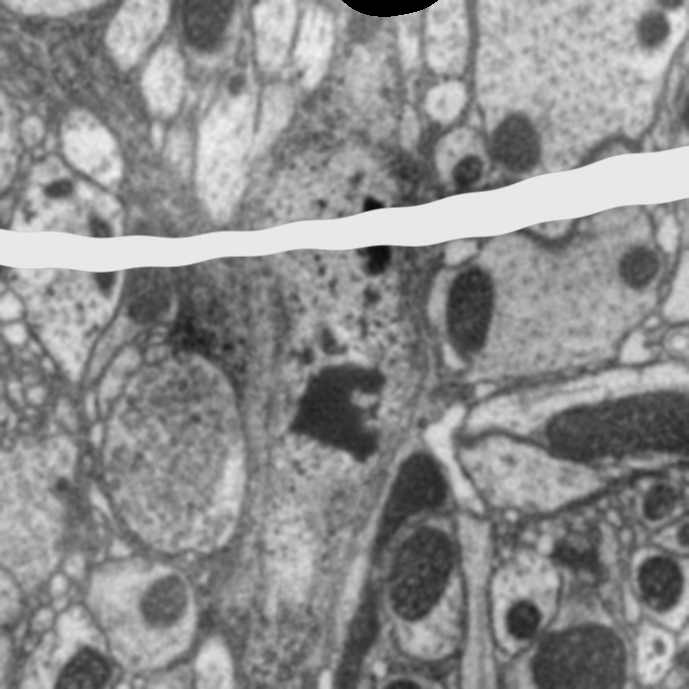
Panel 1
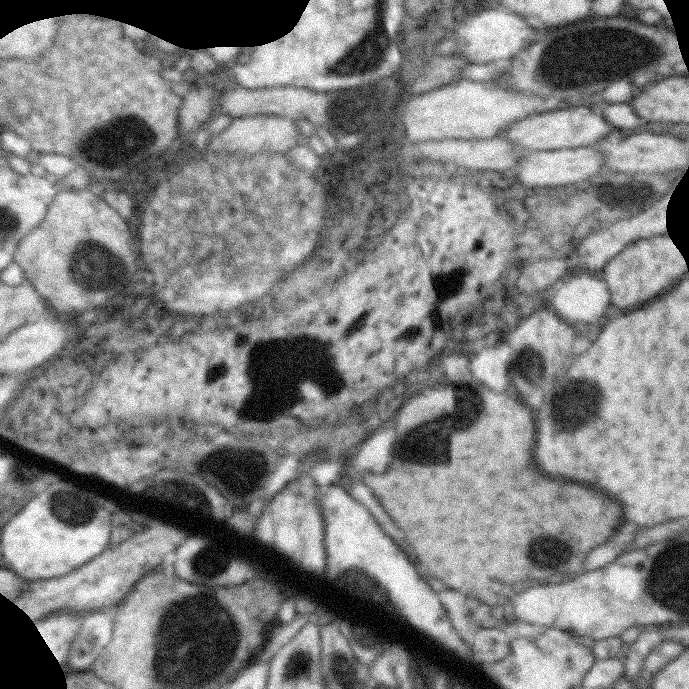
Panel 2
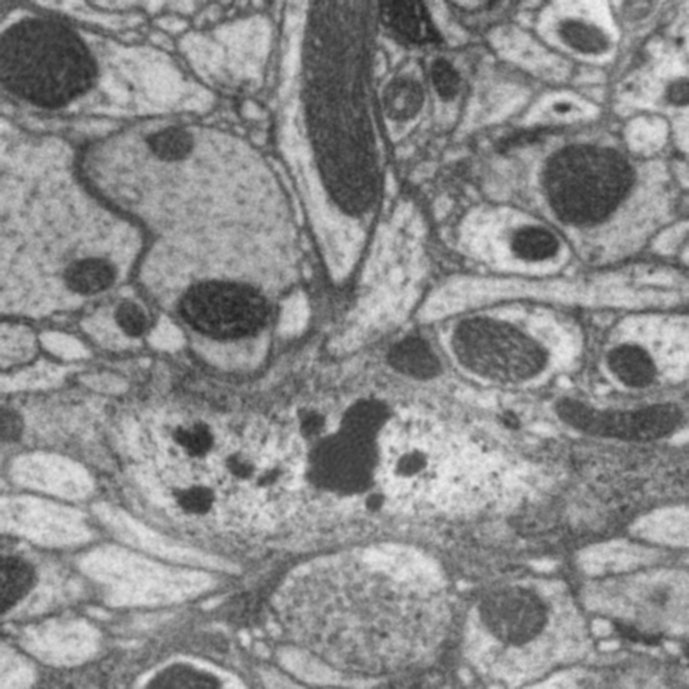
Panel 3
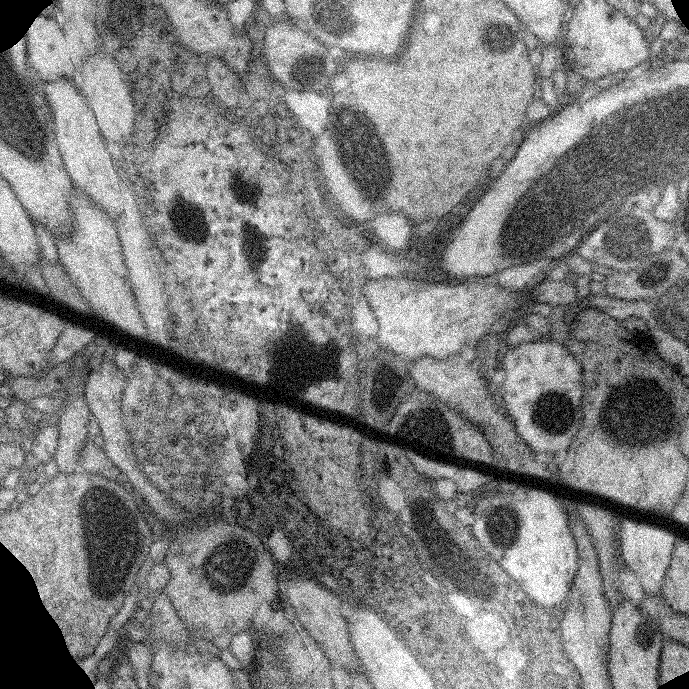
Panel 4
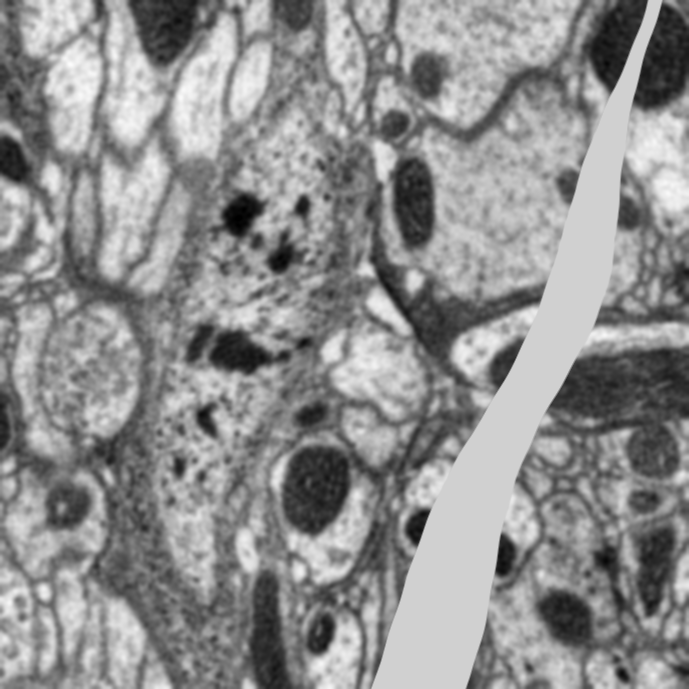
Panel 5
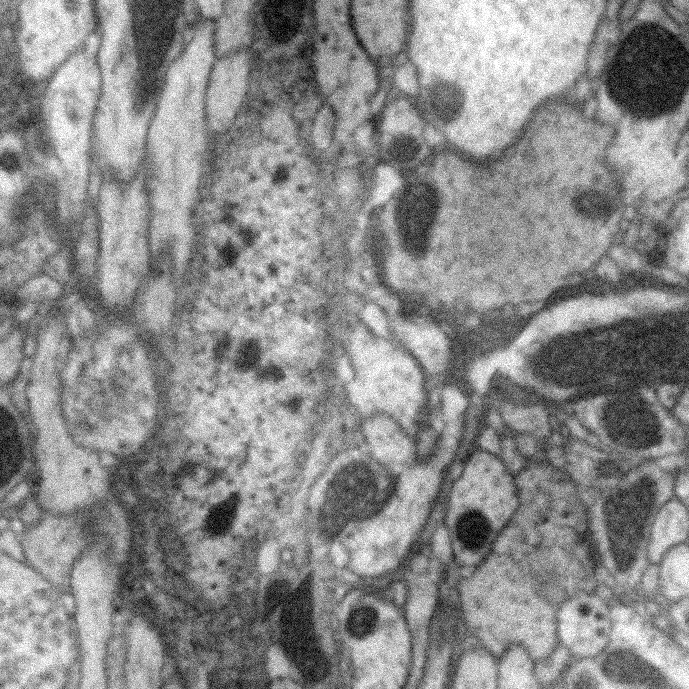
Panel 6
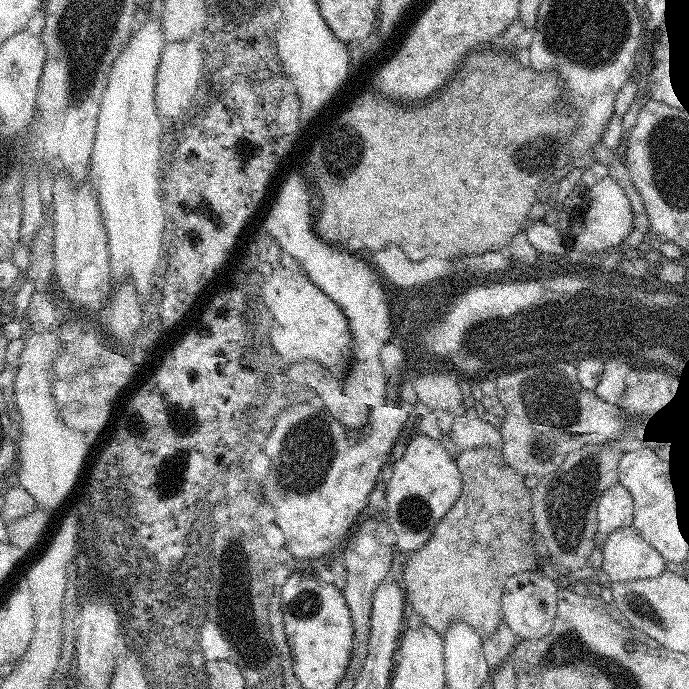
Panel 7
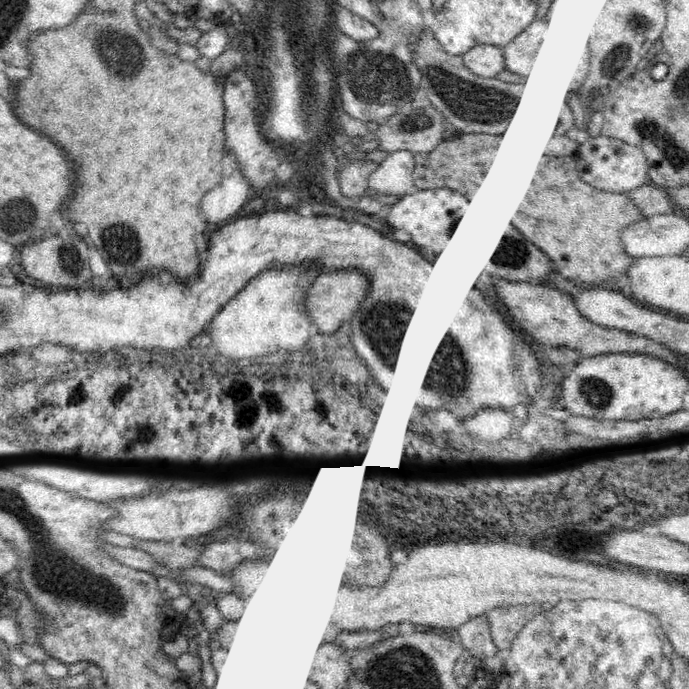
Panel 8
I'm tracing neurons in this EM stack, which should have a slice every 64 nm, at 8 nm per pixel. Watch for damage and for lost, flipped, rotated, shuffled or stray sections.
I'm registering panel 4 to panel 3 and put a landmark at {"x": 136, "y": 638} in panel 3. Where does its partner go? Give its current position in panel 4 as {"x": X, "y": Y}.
{"x": 36, "y": 264}

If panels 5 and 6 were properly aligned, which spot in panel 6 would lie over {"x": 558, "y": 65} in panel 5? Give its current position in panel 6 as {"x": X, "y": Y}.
{"x": 576, "y": 95}

